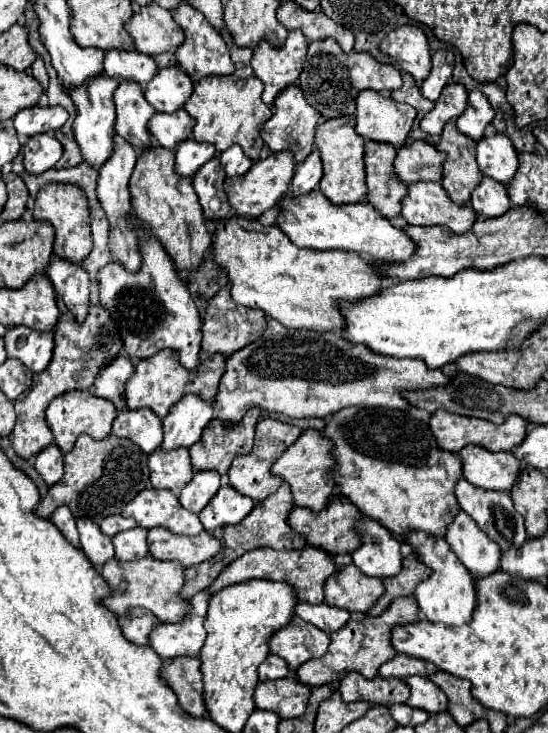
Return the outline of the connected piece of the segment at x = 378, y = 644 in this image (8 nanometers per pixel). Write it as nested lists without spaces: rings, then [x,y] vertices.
[[[399,597],[395,599],[387,611],[383,611],[379,617],[371,617],[365,615],[363,619],[355,621],[349,619],[349,623],[345,623],[345,627],[341,627],[339,631],[331,633],[331,645],[327,649],[327,653],[321,659],[311,659],[307,663],[303,663],[297,669],[297,679],[301,683],[307,685],[325,685],[325,683],[335,683],[341,681],[349,671],[359,671],[363,677],[373,679],[379,675],[379,667],[383,663],[387,663],[389,659],[395,657],[395,649],[391,645],[391,629],[395,625],[403,625],[403,623],[413,623],[419,621],[419,607],[415,603],[415,597]]]

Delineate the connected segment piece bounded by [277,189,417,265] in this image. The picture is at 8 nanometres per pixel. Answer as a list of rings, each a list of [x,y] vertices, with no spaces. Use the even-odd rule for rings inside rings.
[[[319,189],[305,197],[283,197],[277,207],[281,207],[277,225],[283,233],[297,245],[307,249],[345,249],[359,253],[371,261],[381,261],[387,265],[405,263],[415,253],[417,245],[403,231],[393,227],[381,213],[377,213],[369,203],[333,205]]]

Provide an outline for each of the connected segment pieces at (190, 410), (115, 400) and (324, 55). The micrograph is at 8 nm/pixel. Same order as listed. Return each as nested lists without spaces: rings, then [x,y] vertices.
[[[197,395],[183,397],[163,419],[165,439],[161,443],[161,449],[189,449],[201,437],[201,431],[211,417],[213,405],[201,401]]]
[[[119,355],[117,359],[113,359],[95,379],[93,385],[93,393],[101,393],[101,397],[109,399],[117,411],[125,409],[125,383],[129,381],[129,377],[133,375],[133,365],[127,357]]]
[[[321,39],[311,41],[307,49],[307,59],[303,63],[303,71],[299,77],[299,87],[309,101],[323,117],[333,119],[341,115],[353,115],[355,113],[355,97],[363,89],[373,91],[391,91],[401,87],[401,75],[395,65],[379,63],[369,53],[357,53],[351,51],[345,55],[335,39]]]

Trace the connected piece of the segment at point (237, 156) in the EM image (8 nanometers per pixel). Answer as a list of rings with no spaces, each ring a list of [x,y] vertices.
[[[233,145],[227,151],[223,151],[219,155],[219,161],[221,161],[221,167],[225,169],[227,177],[245,175],[245,171],[249,171],[253,165],[253,161],[243,153],[243,149],[239,145]]]

